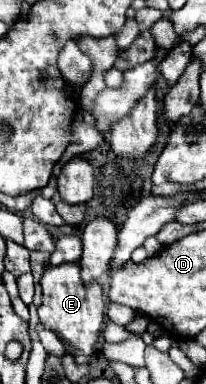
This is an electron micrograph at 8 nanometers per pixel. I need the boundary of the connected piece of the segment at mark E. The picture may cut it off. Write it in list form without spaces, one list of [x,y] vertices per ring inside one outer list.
[[[63,264],[45,268],[41,288],[43,288],[43,304],[39,306],[41,324],[61,338],[61,342],[65,344],[65,352],[71,354],[77,364],[87,364],[95,352],[106,317],[101,286],[95,282],[83,286],[83,280],[79,276],[79,264]]]

